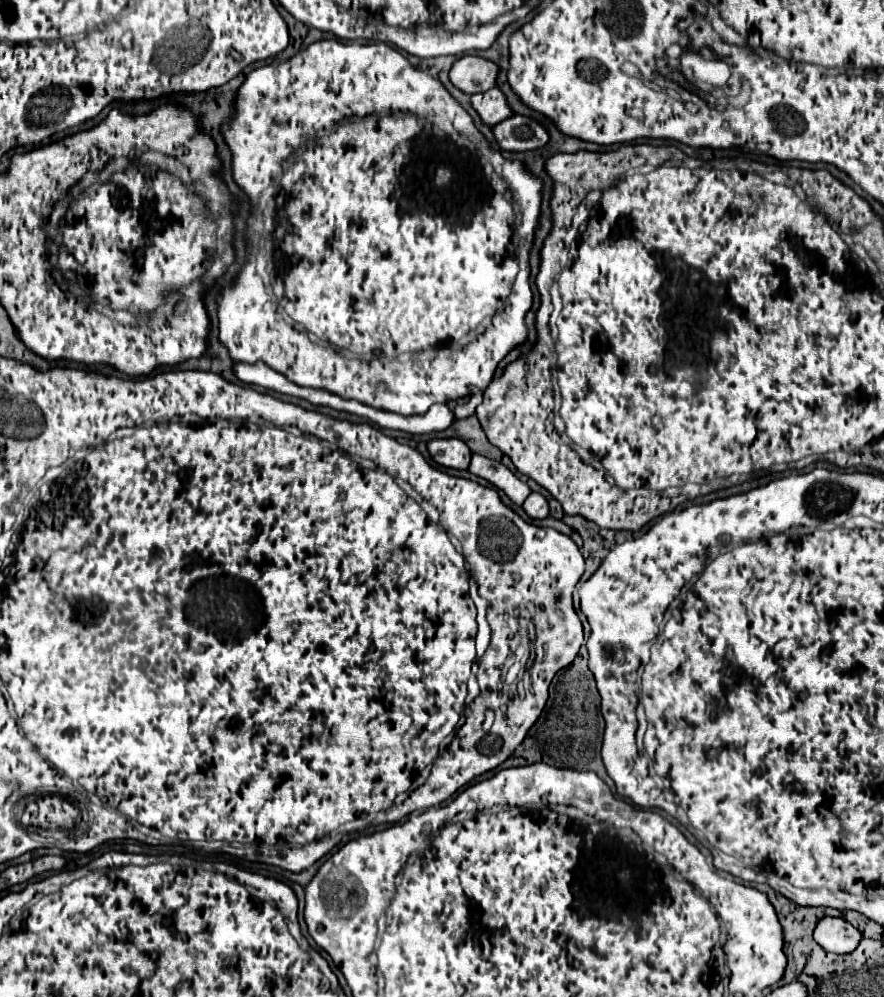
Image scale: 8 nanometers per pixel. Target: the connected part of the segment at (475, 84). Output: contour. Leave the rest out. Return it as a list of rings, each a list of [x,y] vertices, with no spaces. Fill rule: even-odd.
[[[462,56],[452,64],[448,76],[458,90],[466,94],[476,94],[490,90],[496,82],[496,74],[498,66],[494,62],[480,56]]]

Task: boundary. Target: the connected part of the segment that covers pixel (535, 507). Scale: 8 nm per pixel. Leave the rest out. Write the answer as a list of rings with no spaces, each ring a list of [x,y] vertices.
[[[532,492],[532,494],[526,498],[526,502],[522,504],[522,508],[524,508],[526,514],[528,514],[530,518],[534,518],[534,520],[542,520],[542,518],[548,516],[548,502],[546,502],[546,498],[544,498],[542,494],[538,494],[538,492]]]

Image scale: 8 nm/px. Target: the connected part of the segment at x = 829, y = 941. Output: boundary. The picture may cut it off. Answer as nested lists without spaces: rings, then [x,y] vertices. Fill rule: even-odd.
[[[824,916],[822,920],[818,920],[818,926],[814,928],[814,940],[826,952],[834,952],[834,954],[852,952],[858,946],[860,938],[862,938],[862,934],[850,922],[846,922],[842,916],[840,918]]]

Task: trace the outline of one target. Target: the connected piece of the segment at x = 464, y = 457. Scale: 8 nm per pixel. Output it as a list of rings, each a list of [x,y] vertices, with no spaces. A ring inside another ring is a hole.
[[[434,438],[428,442],[428,452],[432,460],[446,468],[464,470],[470,464],[470,448],[458,438]]]

